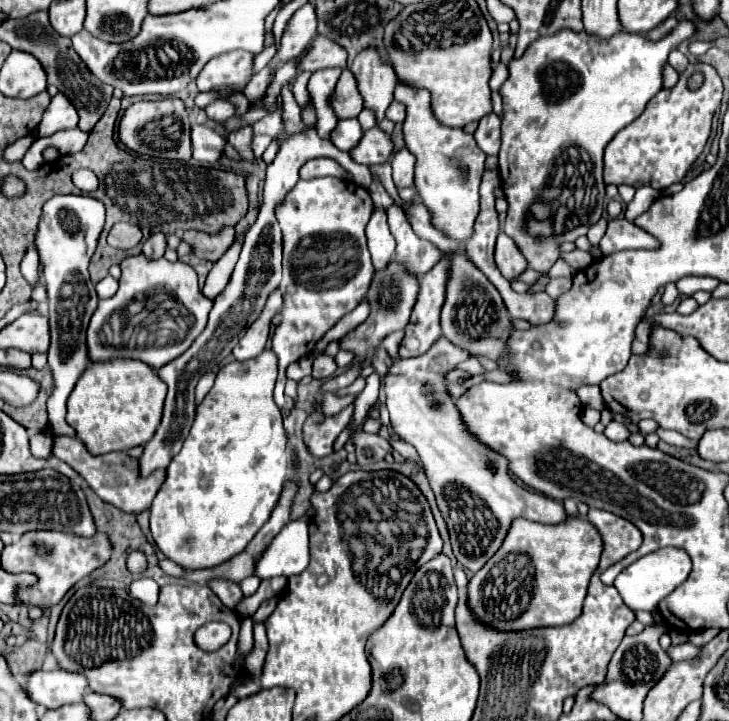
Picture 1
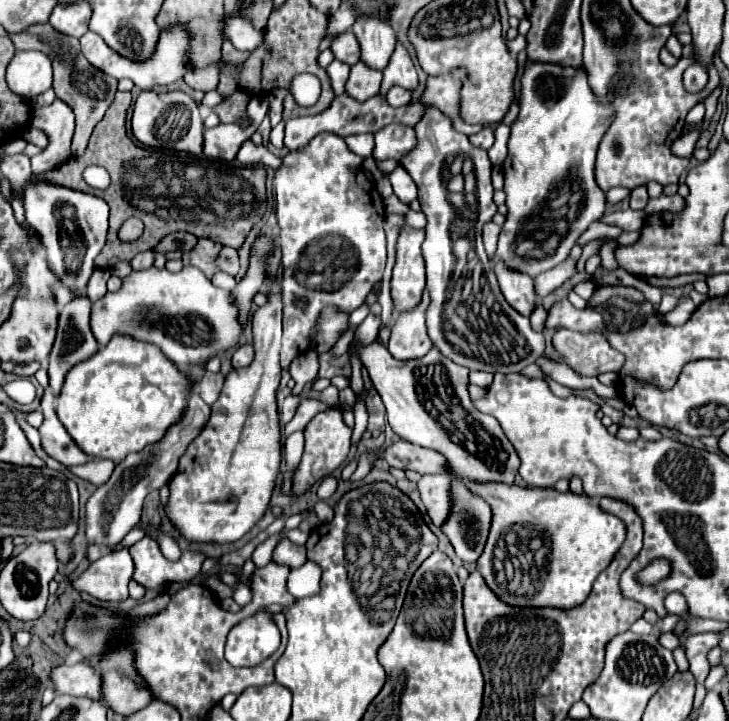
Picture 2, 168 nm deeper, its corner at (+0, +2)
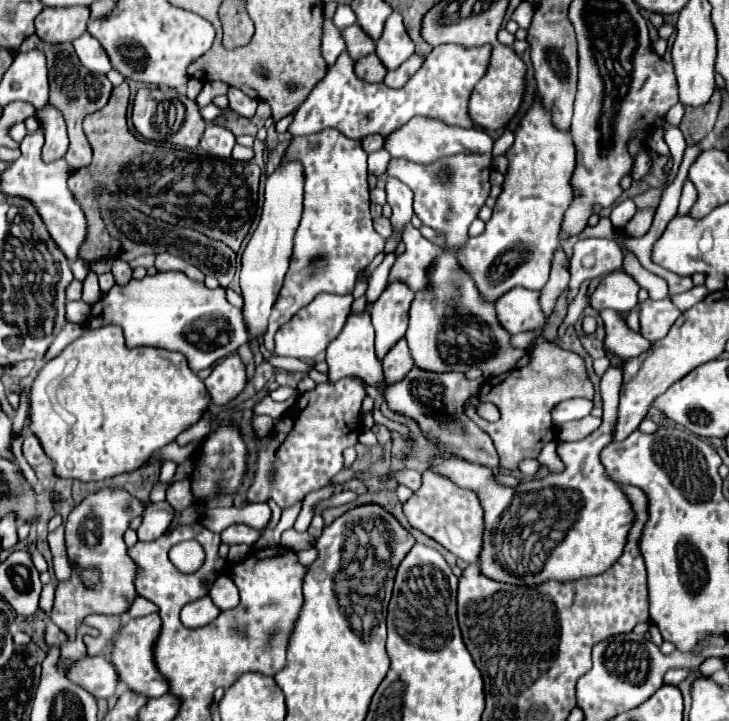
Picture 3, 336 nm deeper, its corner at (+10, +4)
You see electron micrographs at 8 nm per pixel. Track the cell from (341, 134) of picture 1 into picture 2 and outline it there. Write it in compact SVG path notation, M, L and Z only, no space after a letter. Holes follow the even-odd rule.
M357 133L357 135L351 135L351 137L345 137L345 143L347 143L347 147L349 147L353 153L357 153L357 155L361 155L361 157L371 155L371 149L373 149L373 145L375 145L371 133Z

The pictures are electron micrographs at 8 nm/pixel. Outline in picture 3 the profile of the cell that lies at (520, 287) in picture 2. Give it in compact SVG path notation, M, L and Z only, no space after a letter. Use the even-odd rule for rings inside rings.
M515 287L505 293L497 303L497 319L501 319L501 327L509 331L509 335L517 335L521 331L537 331L543 329L545 317L537 303L539 293L523 287Z

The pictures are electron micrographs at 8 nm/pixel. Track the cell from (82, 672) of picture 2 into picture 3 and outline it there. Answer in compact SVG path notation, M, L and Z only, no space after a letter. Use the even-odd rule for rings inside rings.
M83 657L69 671L67 677L73 683L87 689L95 699L107 699L117 691L117 669L105 657Z

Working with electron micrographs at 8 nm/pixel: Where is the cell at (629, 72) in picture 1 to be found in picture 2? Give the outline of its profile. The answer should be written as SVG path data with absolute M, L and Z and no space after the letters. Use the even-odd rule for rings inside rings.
M527 61L521 77L519 115L511 125L509 155L503 161L505 193L507 193L507 221L499 235L495 259L507 267L537 277L567 259L571 247L587 227L605 213L605 193L595 181L595 155L603 133L615 117L613 101L619 97L619 85L611 83L605 95L593 93L587 83L585 67L573 69L559 63Z

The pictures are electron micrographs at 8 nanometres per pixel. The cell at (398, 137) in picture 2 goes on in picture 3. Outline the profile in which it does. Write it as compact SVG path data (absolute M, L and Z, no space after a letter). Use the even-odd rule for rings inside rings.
M413 117L409 123L405 123L401 129L393 131L385 139L385 149L391 153L391 157L403 157L413 163L435 163L437 159L449 157L449 155L459 155L459 153L491 153L493 139L479 127L473 129L463 129L463 127L453 127L445 125L439 119L429 119L429 117Z

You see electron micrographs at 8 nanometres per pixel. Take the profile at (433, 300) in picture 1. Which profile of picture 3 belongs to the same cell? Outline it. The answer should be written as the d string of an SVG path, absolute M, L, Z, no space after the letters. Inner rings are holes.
M401 339L383 359L383 381L385 385L393 385L405 379L405 375L413 369L413 359L409 355L407 341Z

